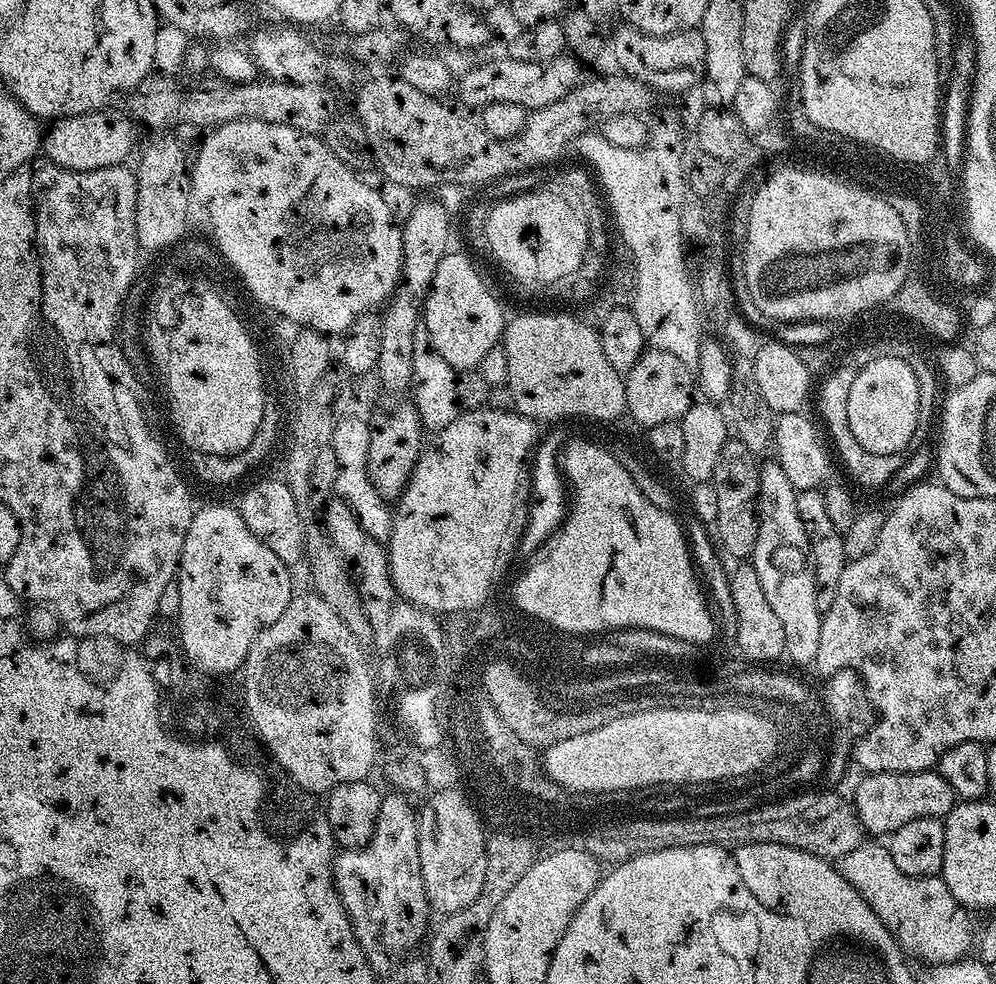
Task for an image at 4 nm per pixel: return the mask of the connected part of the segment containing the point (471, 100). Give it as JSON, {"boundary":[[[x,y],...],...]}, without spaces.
{"boundary":[[[565,54],[550,58],[550,62],[518,62],[511,58],[488,60],[485,64],[476,64],[469,72],[459,73],[454,84],[454,96],[457,96],[465,109],[481,110],[490,103],[514,103],[525,110],[535,110],[542,106],[554,106],[570,90],[581,83],[582,65],[575,55]]]}

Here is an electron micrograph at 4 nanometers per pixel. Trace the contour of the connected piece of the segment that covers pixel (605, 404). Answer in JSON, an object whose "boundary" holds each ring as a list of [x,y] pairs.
{"boundary":[[[524,312],[504,325],[502,346],[510,358],[510,378],[507,387],[514,394],[512,408],[521,416],[543,422],[560,422],[563,416],[589,416],[592,420],[616,421],[625,415],[628,403],[624,393],[625,377],[610,366],[602,351],[599,331],[587,325],[579,315],[567,316],[564,312]]]}

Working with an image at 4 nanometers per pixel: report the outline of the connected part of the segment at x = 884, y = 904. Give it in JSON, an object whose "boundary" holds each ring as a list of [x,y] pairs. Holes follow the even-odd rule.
{"boundary":[[[862,842],[840,857],[838,867],[842,878],[866,898],[878,918],[890,929],[901,948],[913,961],[925,960],[925,965],[949,964],[965,959],[968,947],[973,947],[972,920],[969,909],[962,908],[950,894],[944,877],[911,876],[894,866],[887,847],[880,842]],[[916,959],[916,960],[915,960]]]}

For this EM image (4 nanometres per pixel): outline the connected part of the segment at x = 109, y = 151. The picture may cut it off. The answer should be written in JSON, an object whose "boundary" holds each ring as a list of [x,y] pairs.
{"boundary":[[[112,110],[61,116],[60,119],[51,121],[49,128],[52,129],[49,132],[47,129],[42,136],[43,155],[50,162],[75,172],[121,167],[136,144],[138,125],[131,115],[123,111],[108,111]]]}

